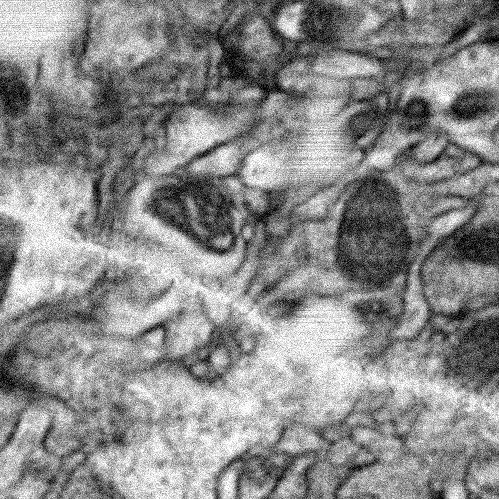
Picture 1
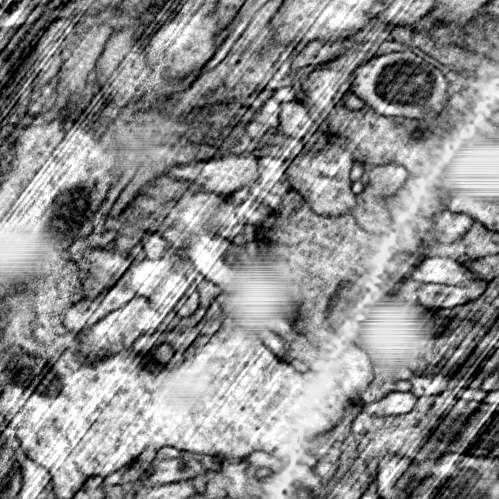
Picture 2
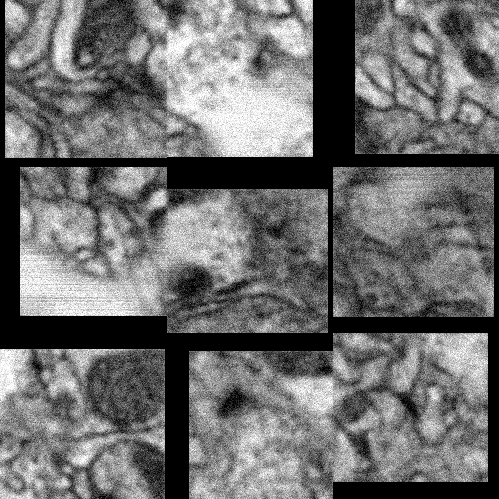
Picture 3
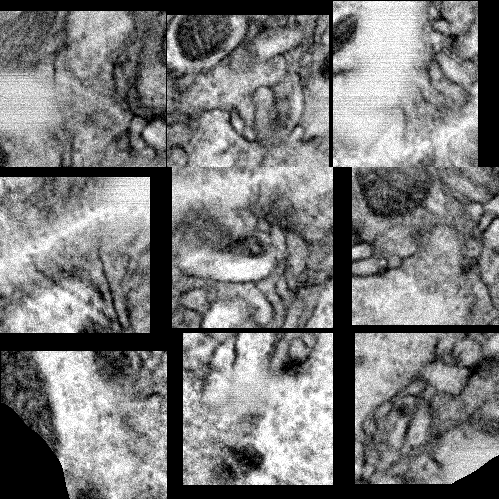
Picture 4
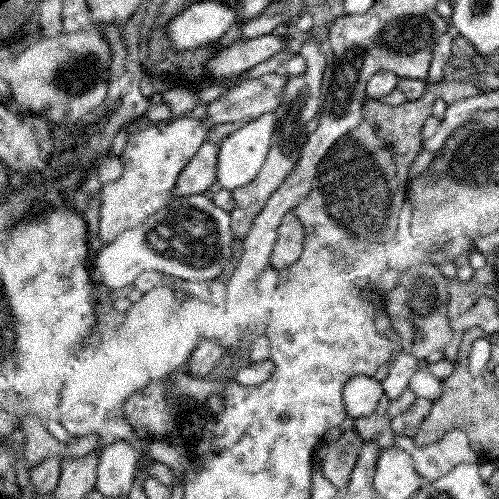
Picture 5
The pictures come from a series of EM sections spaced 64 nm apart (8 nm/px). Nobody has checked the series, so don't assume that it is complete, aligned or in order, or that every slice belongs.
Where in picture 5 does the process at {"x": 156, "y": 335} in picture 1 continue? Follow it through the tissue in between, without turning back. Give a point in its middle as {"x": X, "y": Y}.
{"x": 203, "y": 363}

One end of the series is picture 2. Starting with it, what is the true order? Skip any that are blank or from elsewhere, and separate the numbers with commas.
2, 4, 3, 1, 5

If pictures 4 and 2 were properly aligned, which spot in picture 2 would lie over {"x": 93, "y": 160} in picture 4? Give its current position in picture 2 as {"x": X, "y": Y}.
{"x": 231, "y": 83}

